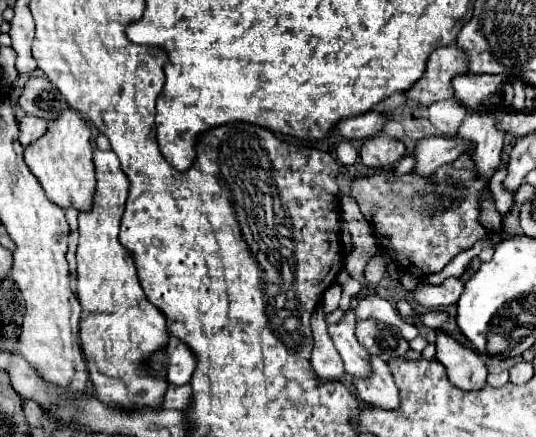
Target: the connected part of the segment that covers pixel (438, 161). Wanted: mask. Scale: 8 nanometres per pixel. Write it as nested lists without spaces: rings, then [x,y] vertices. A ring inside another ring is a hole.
[[[431,136],[423,138],[417,144],[417,164],[415,170],[419,176],[431,176],[443,164],[455,162],[461,154],[471,152],[473,142],[459,136]]]

